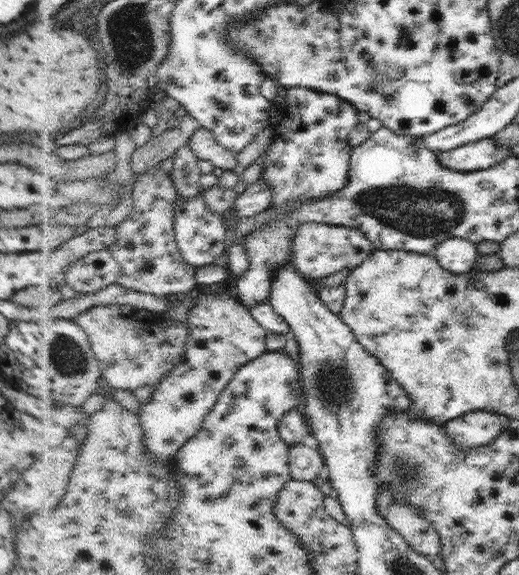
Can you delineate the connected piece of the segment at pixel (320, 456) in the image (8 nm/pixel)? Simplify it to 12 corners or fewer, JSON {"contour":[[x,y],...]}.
{"contour":[[291,448],[294,479],[316,482],[326,465],[321,448]]}

